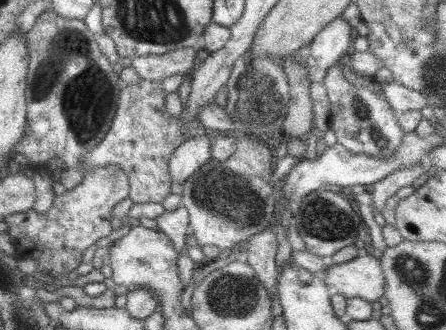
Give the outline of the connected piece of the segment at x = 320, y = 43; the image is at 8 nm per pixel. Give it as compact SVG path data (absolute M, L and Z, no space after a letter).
M341 17L333 19L315 35L306 66L311 84L321 83L327 69L350 53L354 35L354 29Z

